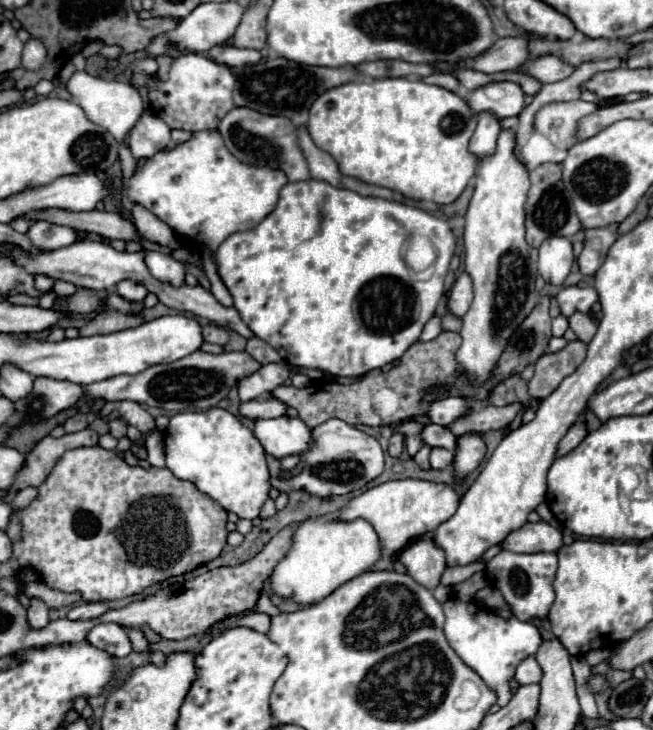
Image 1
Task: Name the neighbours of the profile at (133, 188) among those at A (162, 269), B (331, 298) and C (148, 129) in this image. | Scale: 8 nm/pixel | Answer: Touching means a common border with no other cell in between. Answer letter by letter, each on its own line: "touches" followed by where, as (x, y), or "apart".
A: apart
B: touches (254, 226)
C: touches (159, 151)

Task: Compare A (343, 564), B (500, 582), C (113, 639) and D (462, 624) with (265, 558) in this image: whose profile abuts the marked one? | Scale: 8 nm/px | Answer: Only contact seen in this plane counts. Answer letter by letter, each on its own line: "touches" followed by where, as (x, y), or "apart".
A: touches (282, 555)
B: apart
C: touches (111, 621)
D: apart

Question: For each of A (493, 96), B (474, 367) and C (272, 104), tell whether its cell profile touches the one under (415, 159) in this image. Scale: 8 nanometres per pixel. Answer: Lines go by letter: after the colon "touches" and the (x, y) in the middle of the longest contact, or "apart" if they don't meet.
A: touches (469, 105)
B: touches (475, 170)
C: touches (332, 89)

